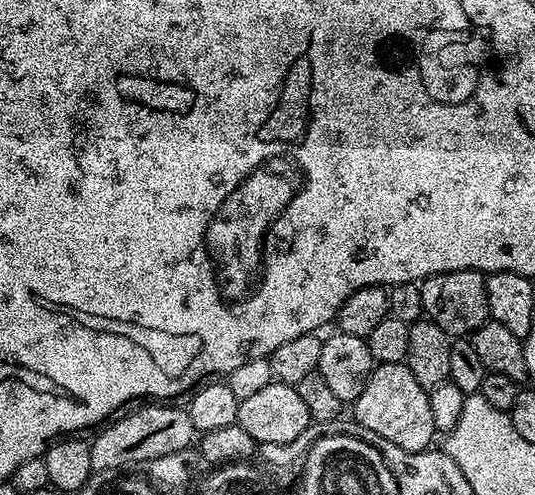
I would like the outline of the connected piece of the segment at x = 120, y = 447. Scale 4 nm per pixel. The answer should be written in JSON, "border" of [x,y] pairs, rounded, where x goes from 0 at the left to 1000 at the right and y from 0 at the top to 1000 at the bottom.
{"border":[[[273,814],[207,848],[189,869],[191,877],[168,891],[176,949],[221,952],[230,943],[258,939],[265,931],[299,927],[307,919],[353,909],[364,897],[366,871],[359,863],[353,832],[346,824],[331,826],[329,820],[325,814]]]}

